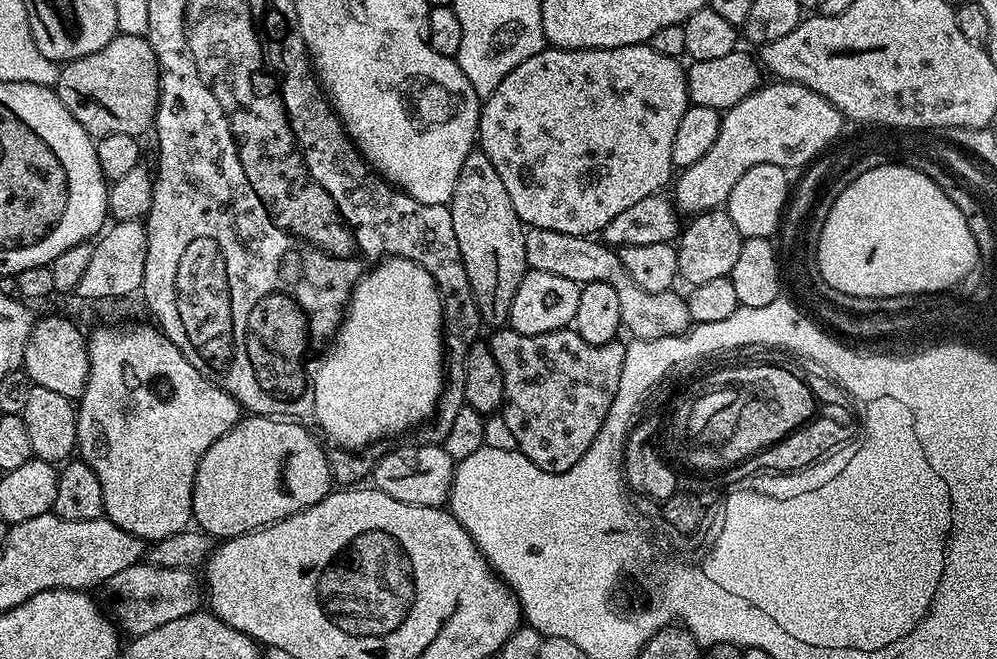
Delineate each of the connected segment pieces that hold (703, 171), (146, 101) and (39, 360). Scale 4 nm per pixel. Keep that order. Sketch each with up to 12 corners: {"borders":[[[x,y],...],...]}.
{"borders":[[[765,83],[720,117],[675,177],[681,213],[727,205],[750,166],[803,169],[845,117],[801,84]],[[118,34],[69,60],[55,90],[93,138],[143,137],[160,63]],[[64,316],[32,325],[22,370],[79,401],[88,381],[85,333]]]}

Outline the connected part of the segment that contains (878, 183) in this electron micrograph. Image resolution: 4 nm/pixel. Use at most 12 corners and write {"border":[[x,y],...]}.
{"border":[[907,164],[836,196],[818,238],[830,287],[962,282],[973,225]]}

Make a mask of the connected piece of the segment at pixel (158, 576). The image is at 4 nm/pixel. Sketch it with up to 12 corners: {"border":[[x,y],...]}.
{"border":[[141,562],[106,581],[132,638],[202,604],[197,573]]}

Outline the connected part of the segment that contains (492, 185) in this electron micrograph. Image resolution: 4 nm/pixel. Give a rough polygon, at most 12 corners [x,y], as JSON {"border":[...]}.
{"border":[[468,152],[448,205],[472,298],[508,321],[526,230],[494,164]]}

